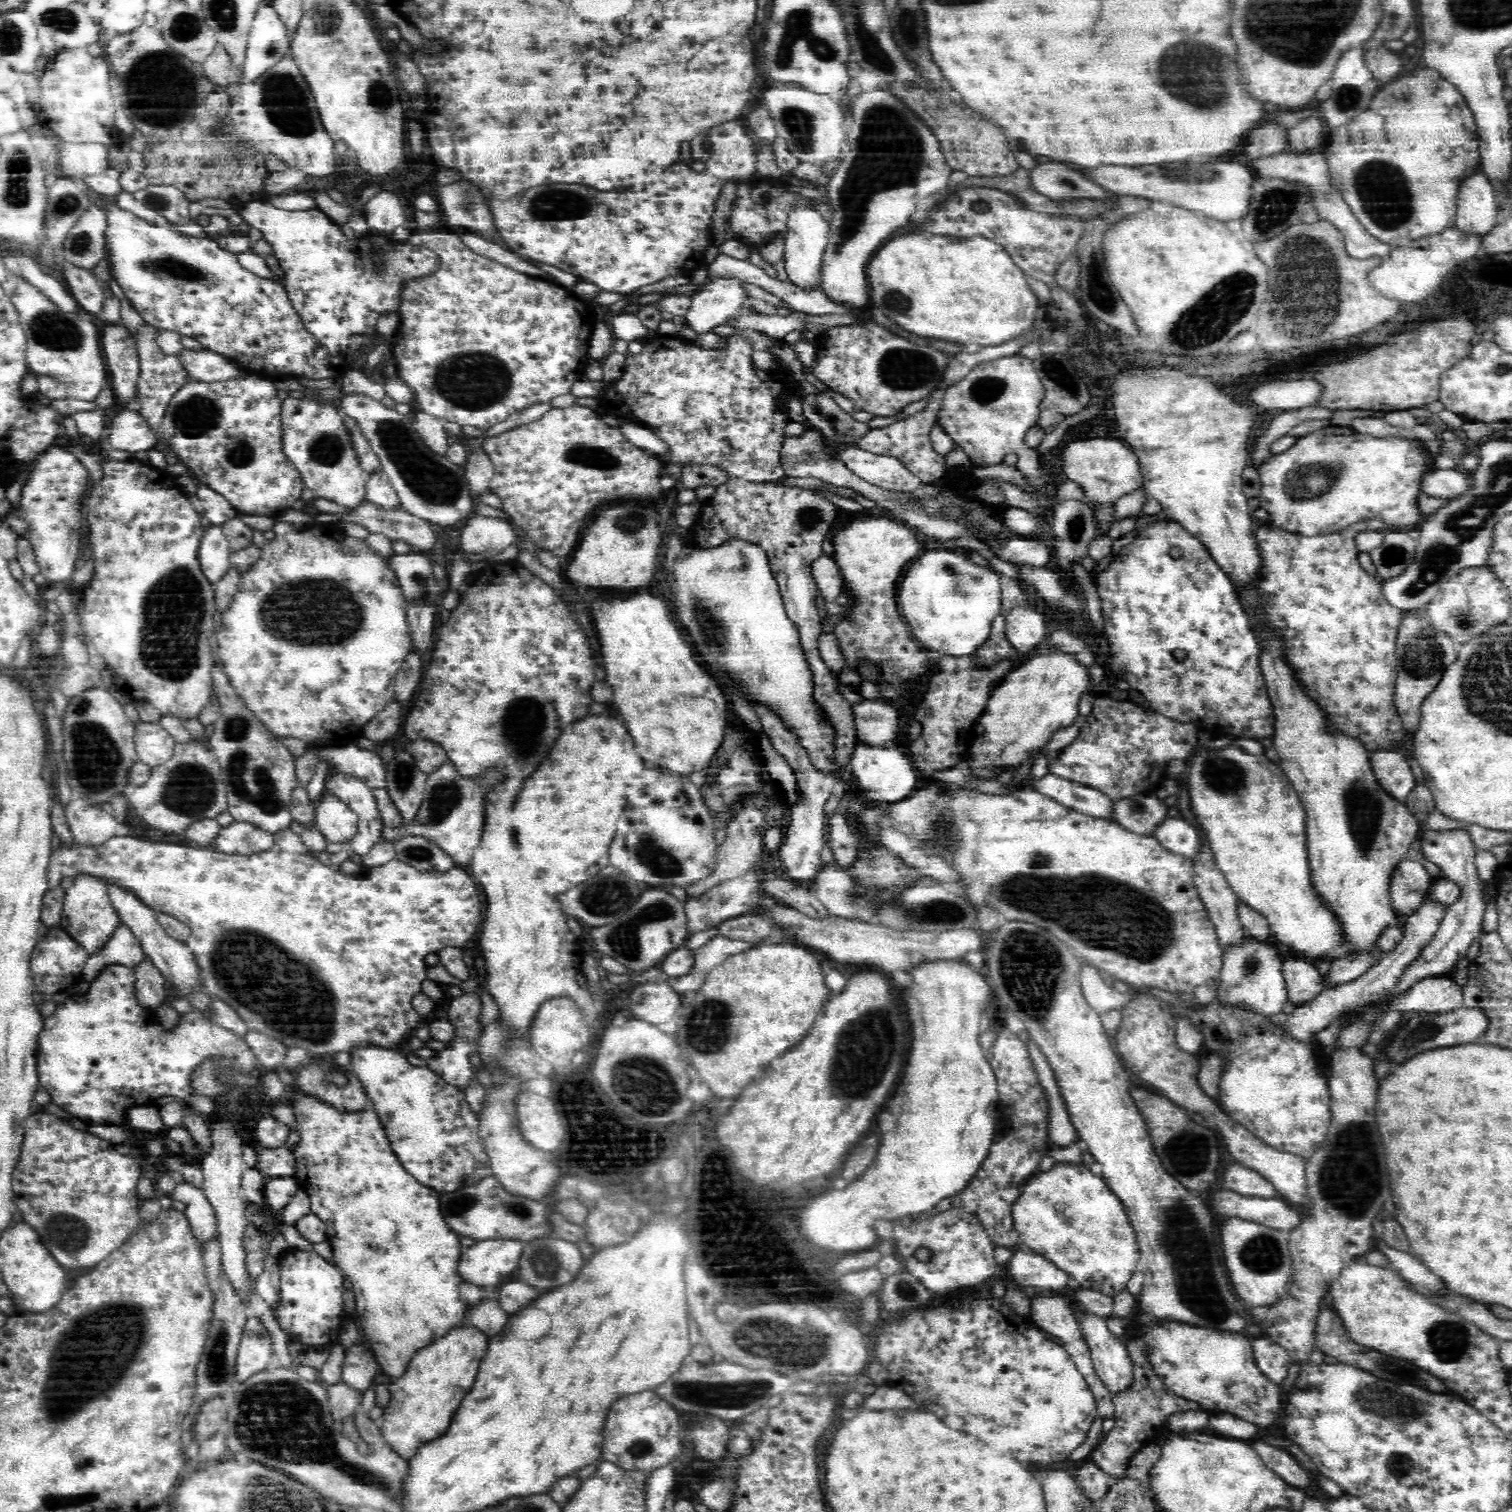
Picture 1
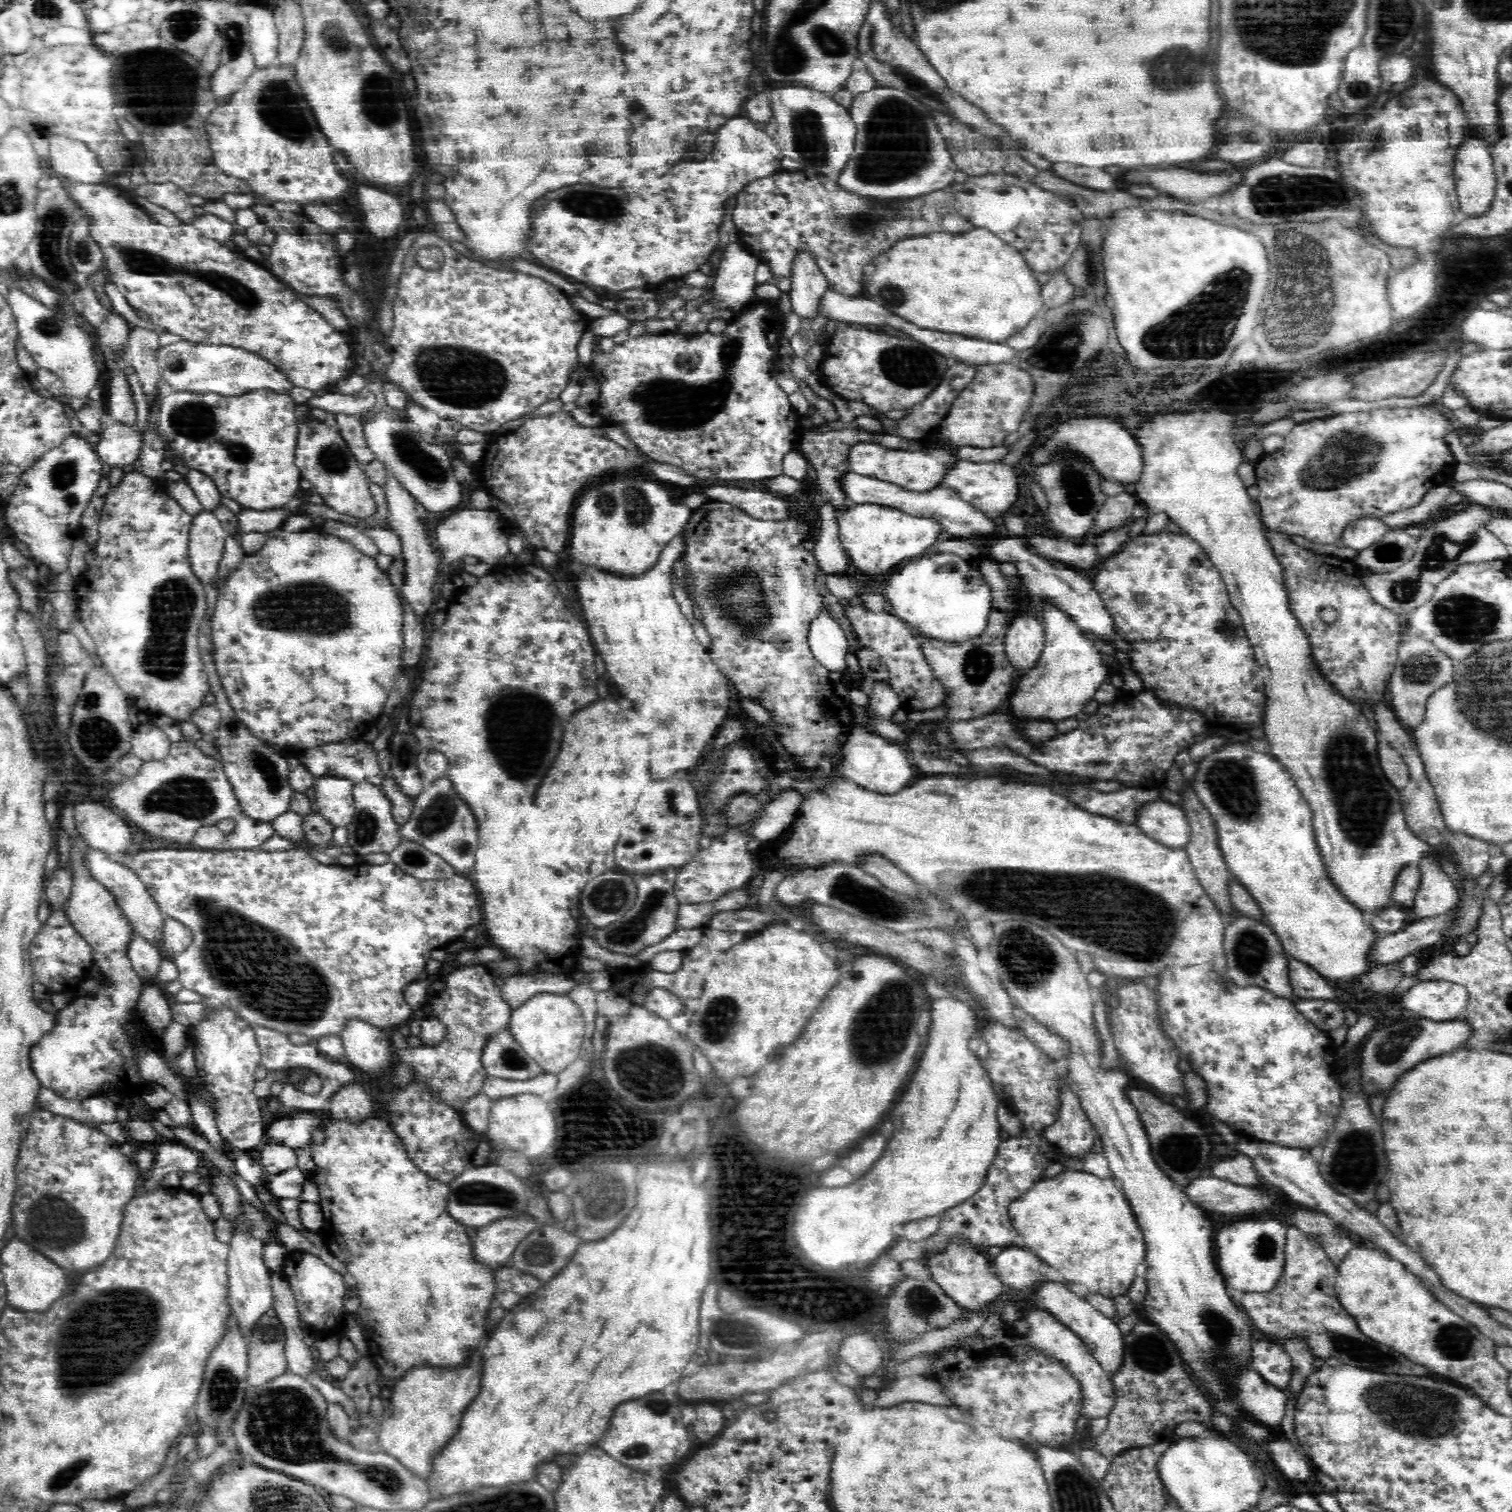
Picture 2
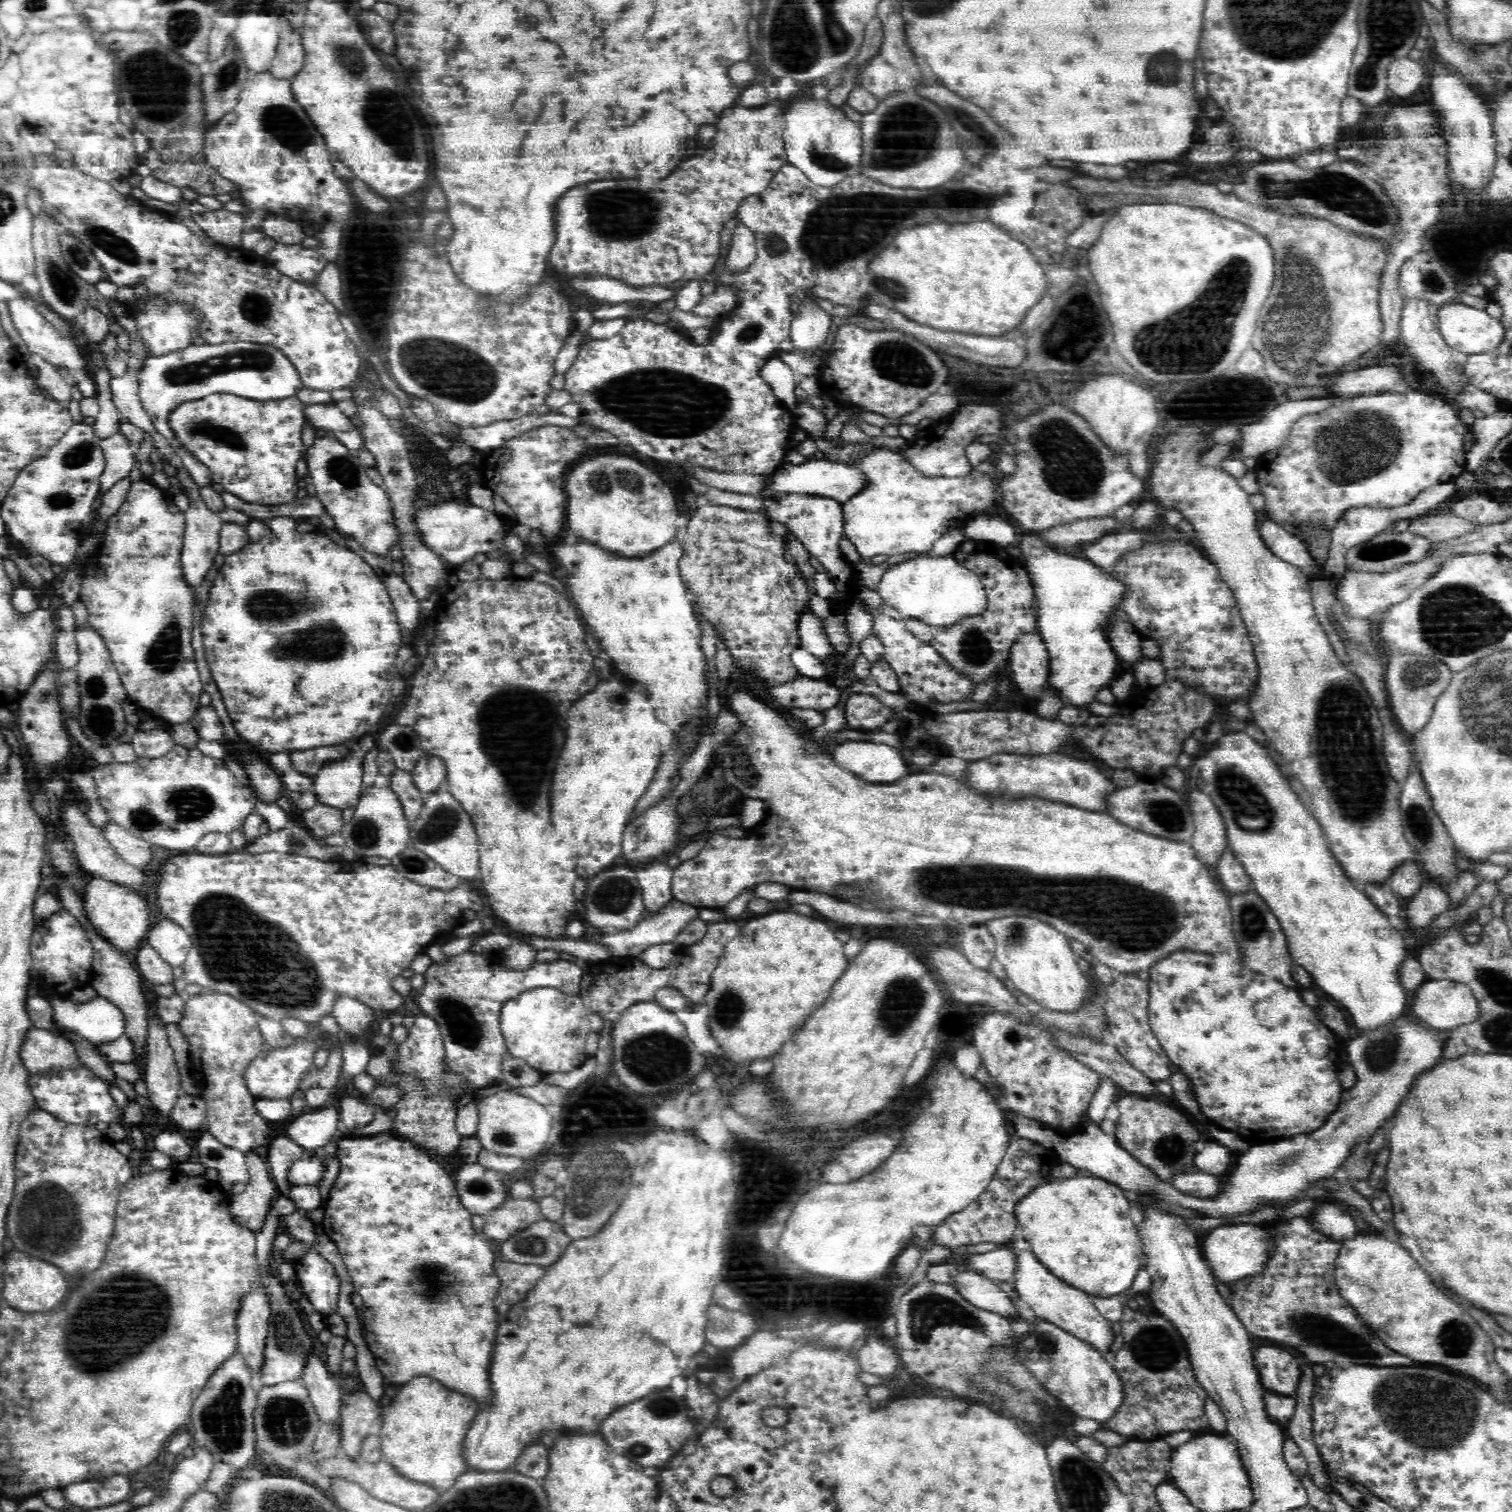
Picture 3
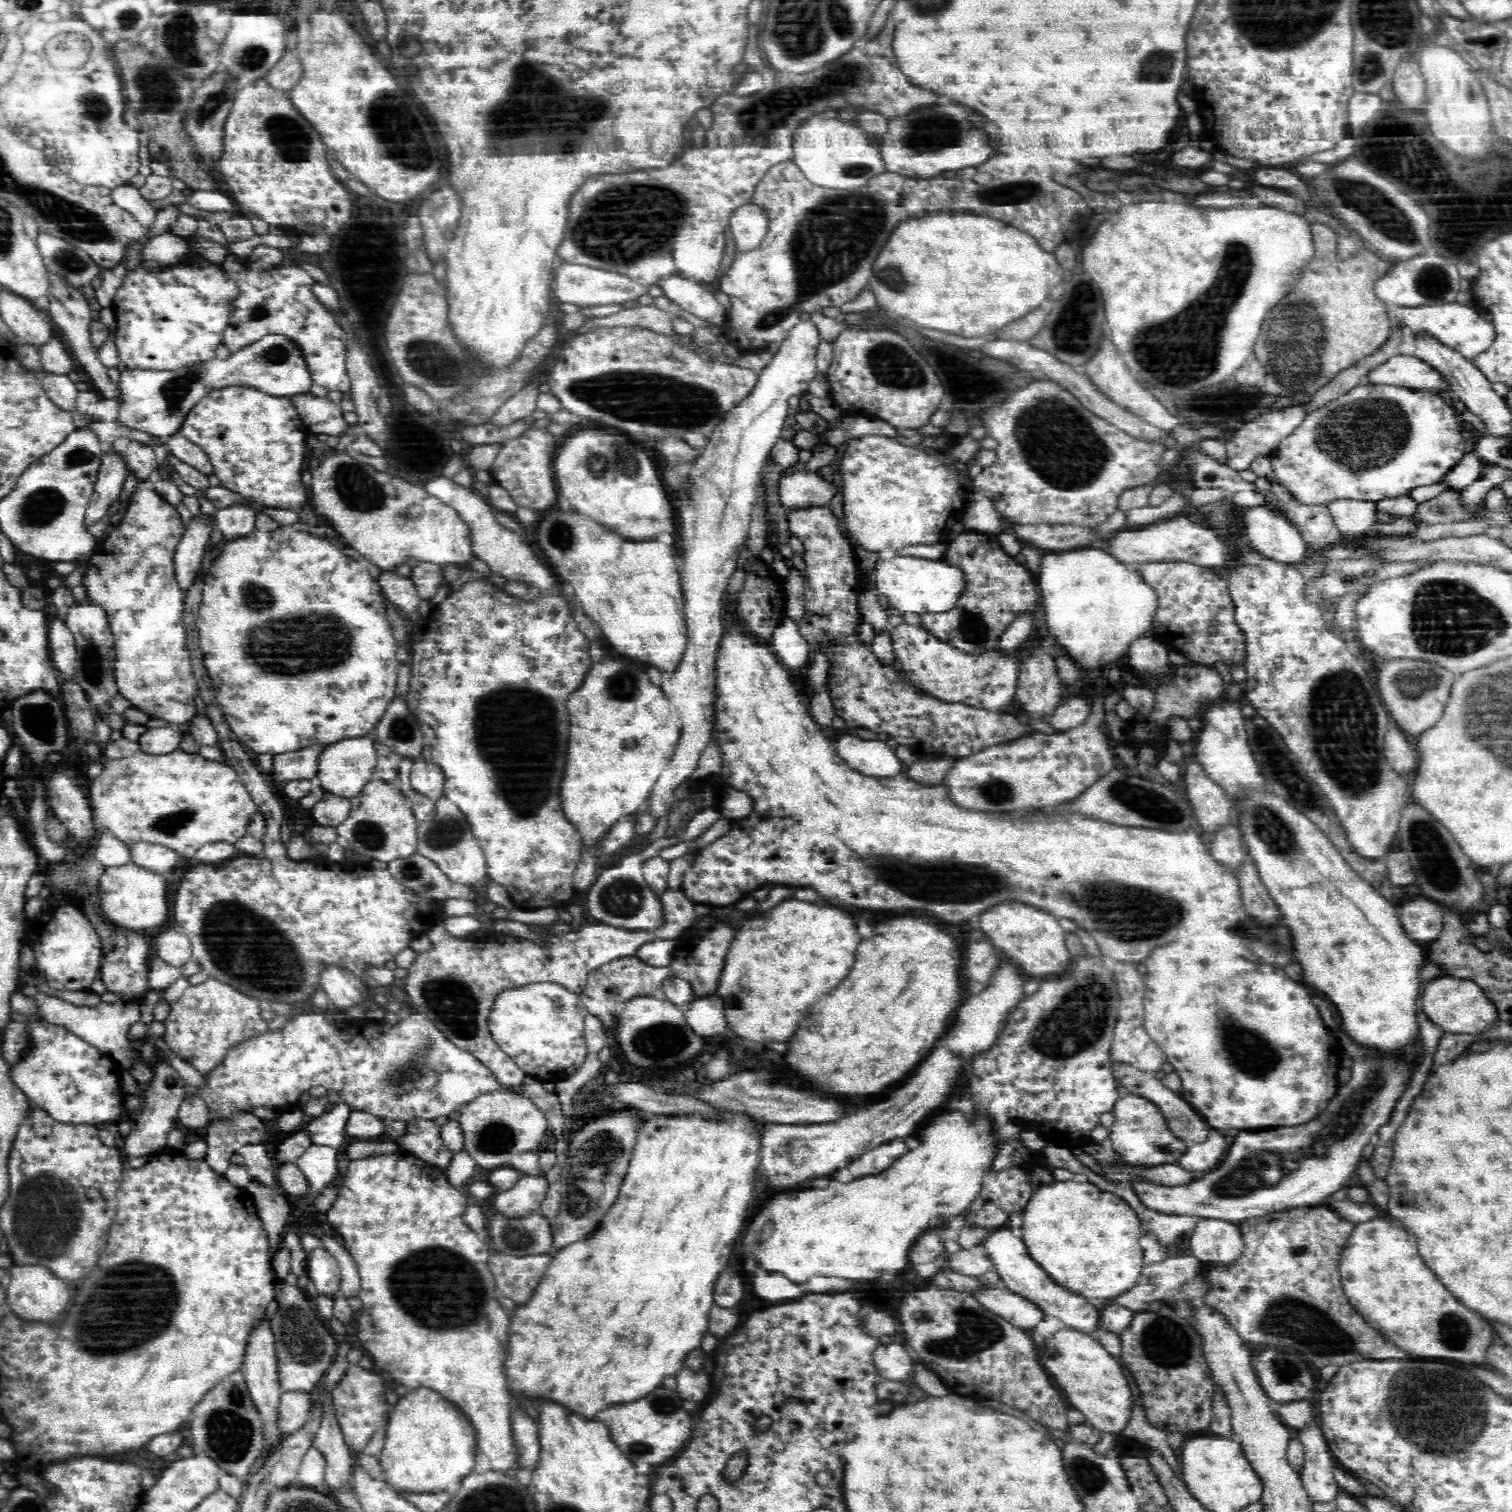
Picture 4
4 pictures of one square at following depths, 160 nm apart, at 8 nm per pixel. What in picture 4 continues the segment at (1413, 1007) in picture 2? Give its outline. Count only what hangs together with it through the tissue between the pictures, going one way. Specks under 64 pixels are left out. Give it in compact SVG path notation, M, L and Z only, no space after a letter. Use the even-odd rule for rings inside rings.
M1442 975L1428 981L1424 993L1420 997L1420 1007L1418 1010L1438 1024L1444 1032L1454 1034L1464 1034L1480 1032L1494 1020L1494 1007L1490 1006L1490 1001L1482 994L1482 989L1477 987L1472 981L1452 978Z

